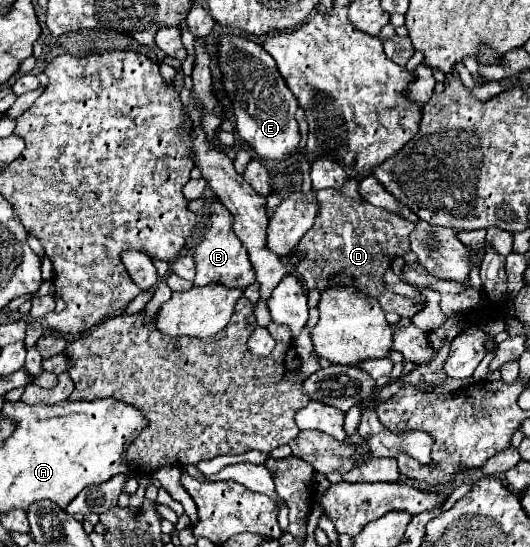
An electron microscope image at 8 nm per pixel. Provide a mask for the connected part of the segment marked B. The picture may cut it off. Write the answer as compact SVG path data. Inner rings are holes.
M214 197L212 203L212 211L210 211L210 219L206 225L206 233L200 241L200 245L194 251L194 263L196 263L196 279L194 285L206 285L208 281L218 281L226 287L238 287L238 289L246 289L250 283L256 281L256 273L254 267L248 259L248 251L242 245L242 241L236 237L234 229L232 229L234 217L232 213Z

